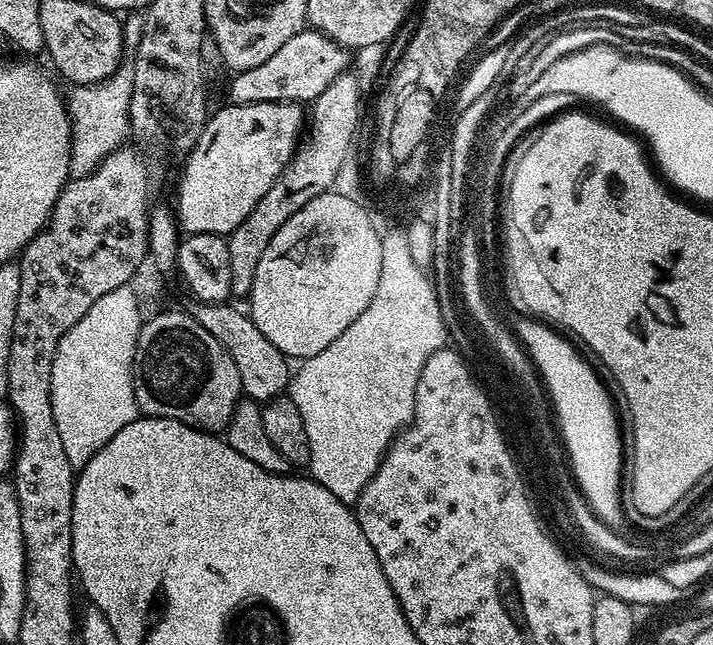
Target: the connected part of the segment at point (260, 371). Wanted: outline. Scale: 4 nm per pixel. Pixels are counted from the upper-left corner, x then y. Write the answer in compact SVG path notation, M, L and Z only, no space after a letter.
M196 302L193 305L190 308L193 318L202 326L206 326L206 330L210 330L210 334L214 334L214 338L218 338L218 342L222 342L222 346L228 351L230 358L234 358L234 366L238 366L240 386L247 399L267 402L275 400L276 397L283 396L289 391L289 357L285 356L282 350L278 350L278 346L274 346L274 342L270 342L270 338L266 338L266 334L262 334L262 330L258 330L258 326L247 311L239 312L232 302L218 304Z

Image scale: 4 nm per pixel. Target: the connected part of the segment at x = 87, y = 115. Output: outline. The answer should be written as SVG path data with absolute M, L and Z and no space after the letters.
M128 66L117 68L113 76L107 76L98 84L78 84L67 89L66 103L68 117L72 120L72 170L73 177L85 176L98 168L111 152L117 152L130 136L130 98L132 97L132 69Z

